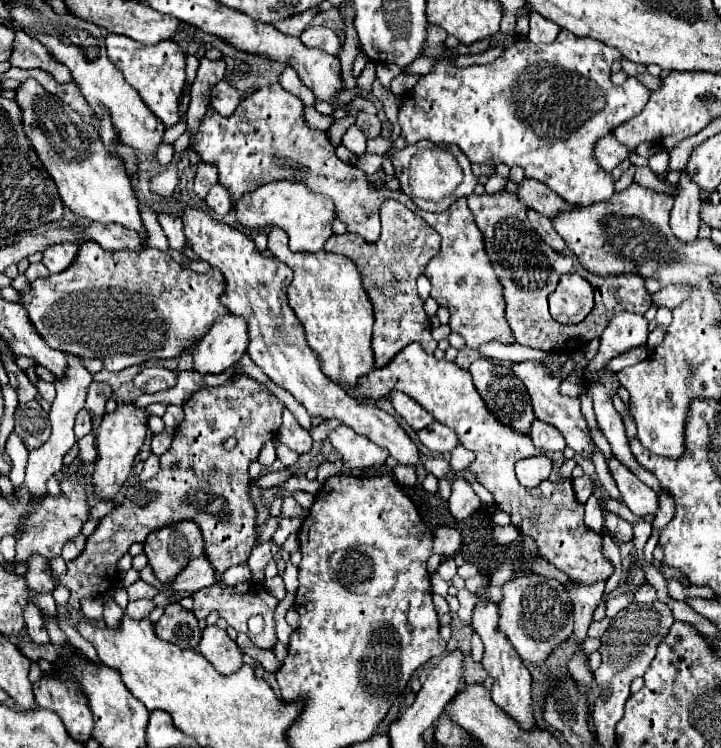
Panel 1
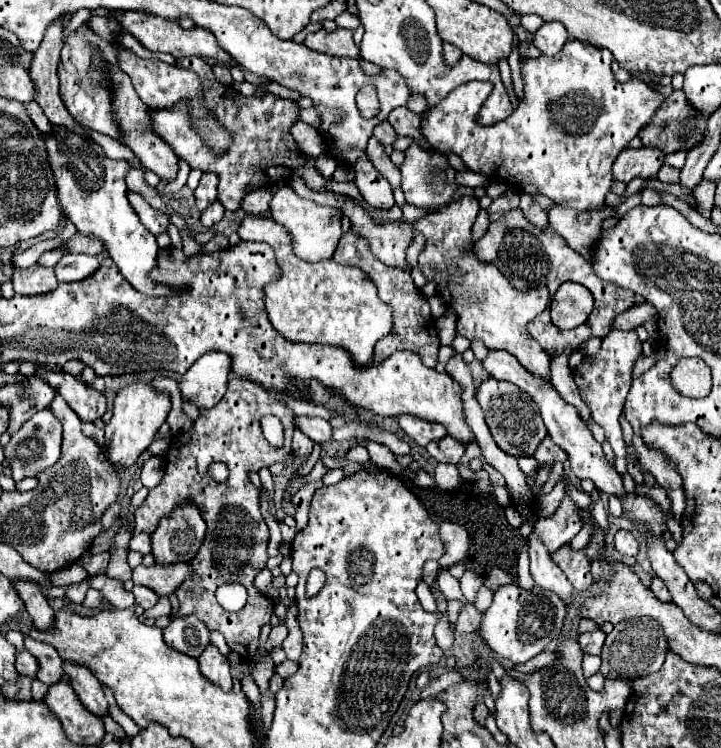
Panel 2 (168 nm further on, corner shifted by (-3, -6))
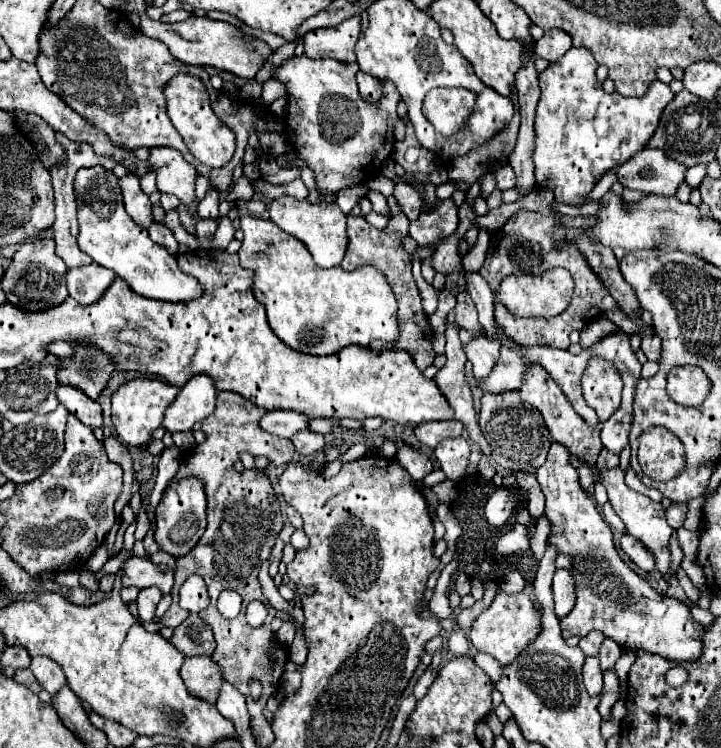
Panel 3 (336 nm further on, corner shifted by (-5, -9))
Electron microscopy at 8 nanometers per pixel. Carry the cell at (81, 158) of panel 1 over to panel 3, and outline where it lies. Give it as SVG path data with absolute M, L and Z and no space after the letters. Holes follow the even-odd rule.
M81 168L75 176L75 196L79 198L79 248L93 258L95 264L113 270L139 296L163 302L193 300L203 294L197 278L185 274L177 266L177 258L161 244L155 244L147 230L137 226L123 208L119 180L111 170Z

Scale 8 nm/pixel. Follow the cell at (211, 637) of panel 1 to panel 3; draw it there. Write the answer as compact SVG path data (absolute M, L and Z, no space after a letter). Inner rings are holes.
M203 656L185 658L181 666L181 678L191 696L205 698L205 702L215 704L219 696L219 688L223 684L223 676L219 672L219 666L213 664L211 658L203 658Z

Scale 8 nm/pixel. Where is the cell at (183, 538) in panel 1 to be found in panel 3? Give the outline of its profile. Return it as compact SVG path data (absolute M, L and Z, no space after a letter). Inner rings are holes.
M181 478L181 480L169 480L161 502L155 508L155 540L167 554L183 556L191 550L191 546L197 544L201 534L205 532L207 520L205 520L205 486L197 478Z

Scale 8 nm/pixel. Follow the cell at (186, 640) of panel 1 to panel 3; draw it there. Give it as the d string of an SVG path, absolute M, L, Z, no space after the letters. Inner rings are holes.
M189 614L181 626L173 630L171 644L189 656L211 656L215 652L215 640L211 628L197 616Z

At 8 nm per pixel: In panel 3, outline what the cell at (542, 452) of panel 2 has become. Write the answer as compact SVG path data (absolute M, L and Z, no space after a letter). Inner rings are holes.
M553 442L545 464L539 466L535 474L545 494L545 516L551 522L547 544L555 546L559 554L573 558L571 574L575 580L577 602L561 620L563 638L601 630L623 648L643 648L675 662L699 658L703 650L703 626L691 618L685 602L659 594L619 558L611 528L601 518L595 502L579 486L577 470L569 460L569 450L559 446L559 442Z

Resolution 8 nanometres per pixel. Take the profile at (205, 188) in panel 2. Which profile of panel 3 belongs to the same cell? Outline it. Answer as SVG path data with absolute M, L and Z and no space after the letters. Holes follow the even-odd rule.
M217 190L207 192L207 196L197 206L197 214L199 214L199 218L219 220L219 192Z

